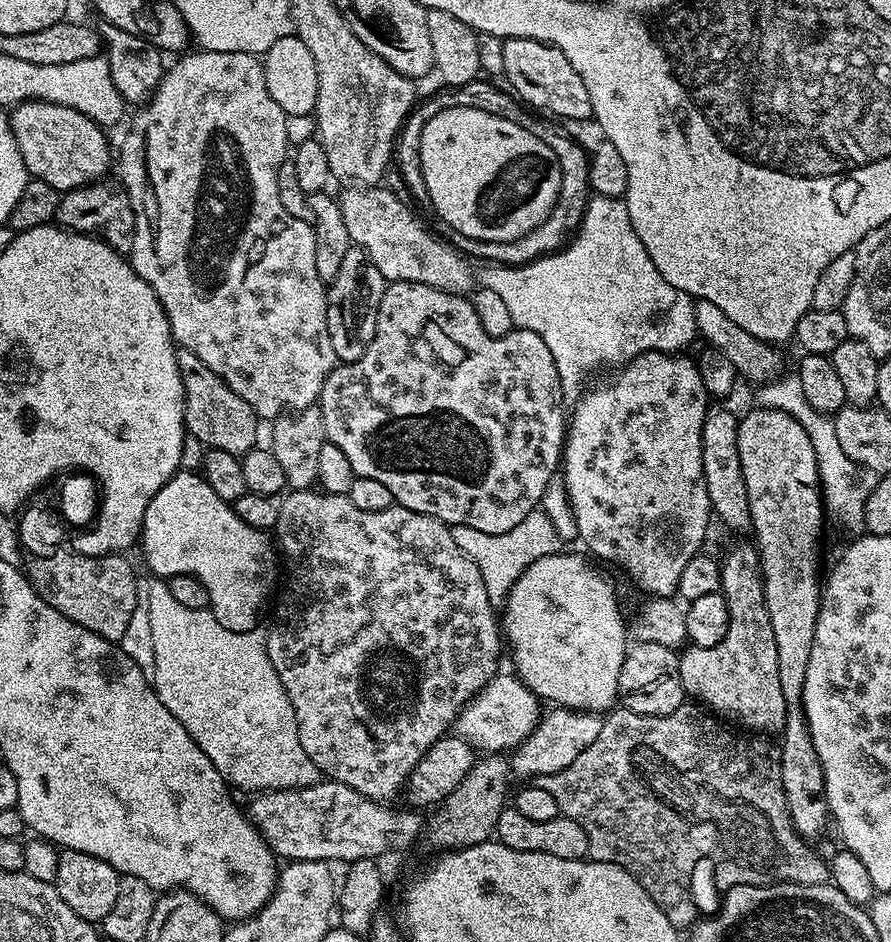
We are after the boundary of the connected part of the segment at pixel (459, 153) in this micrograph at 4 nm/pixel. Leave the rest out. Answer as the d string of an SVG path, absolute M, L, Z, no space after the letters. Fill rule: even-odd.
M447 108L442 110L442 114L434 114L434 118L430 118L430 122L426 122L426 126L422 130L420 165L422 166L422 178L426 182L426 190L430 194L432 212L435 215L440 215L441 222L449 224L447 227L451 231L462 234L471 240L506 242L522 238L522 234L530 234L530 230L534 230L534 226L541 224L550 214L552 207L556 205L558 190L562 182L558 158L554 154L554 150L550 150L550 146L546 146L546 142L542 142L542 138L534 138L534 134L530 134L530 130L526 130L498 114L490 114L486 110L478 110L477 108Z

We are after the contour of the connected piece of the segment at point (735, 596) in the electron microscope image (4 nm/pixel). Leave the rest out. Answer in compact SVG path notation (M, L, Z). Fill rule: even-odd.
M751 543L738 545L729 550L728 557L723 557L720 586L730 614L726 638L718 646L688 646L685 652L681 651L680 677L685 693L717 717L753 728L756 734L780 734L786 722L786 698L782 698L782 685L778 682L778 646L774 646L774 626L770 626L759 566L760 557Z

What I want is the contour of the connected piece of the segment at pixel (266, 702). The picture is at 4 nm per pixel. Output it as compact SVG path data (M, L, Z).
M164 578L150 579L147 609L154 640L154 674L150 680L156 696L162 706L182 722L186 734L190 734L202 754L214 762L225 782L233 789L257 794L310 787L321 779L314 762L310 762L306 750L302 750L294 706L278 678L278 670L274 670L270 662L263 631L226 630L208 608L189 610L187 606L181 606L170 595L168 581Z

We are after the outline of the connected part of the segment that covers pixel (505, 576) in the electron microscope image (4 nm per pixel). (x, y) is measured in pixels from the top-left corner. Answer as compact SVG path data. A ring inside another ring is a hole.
M539 510L526 514L526 518L522 518L522 522L514 526L514 530L506 530L506 534L482 534L482 530L461 524L453 524L451 529L458 550L462 550L462 554L466 554L466 558L470 558L474 566L478 566L478 574L482 574L482 582L486 582L486 594L493 602L506 601L508 592L532 564L547 556L557 555L562 548L562 542L558 534L554 534L550 518L546 518L546 514Z

